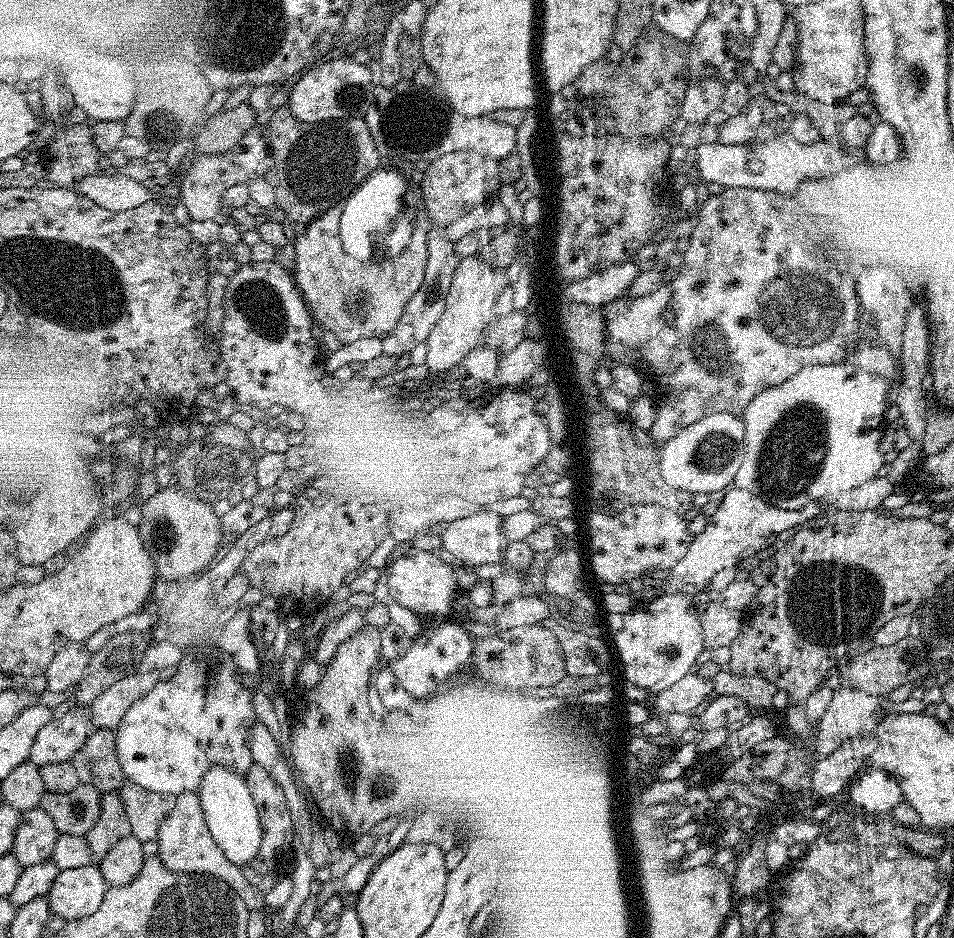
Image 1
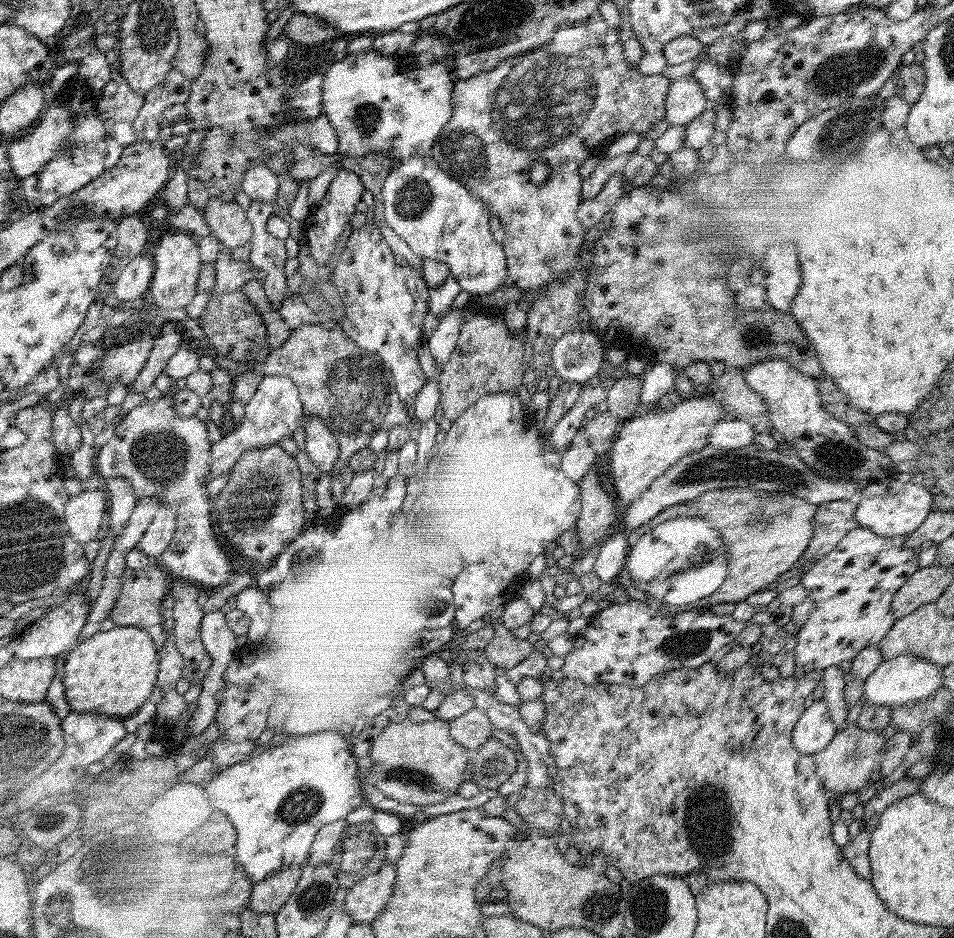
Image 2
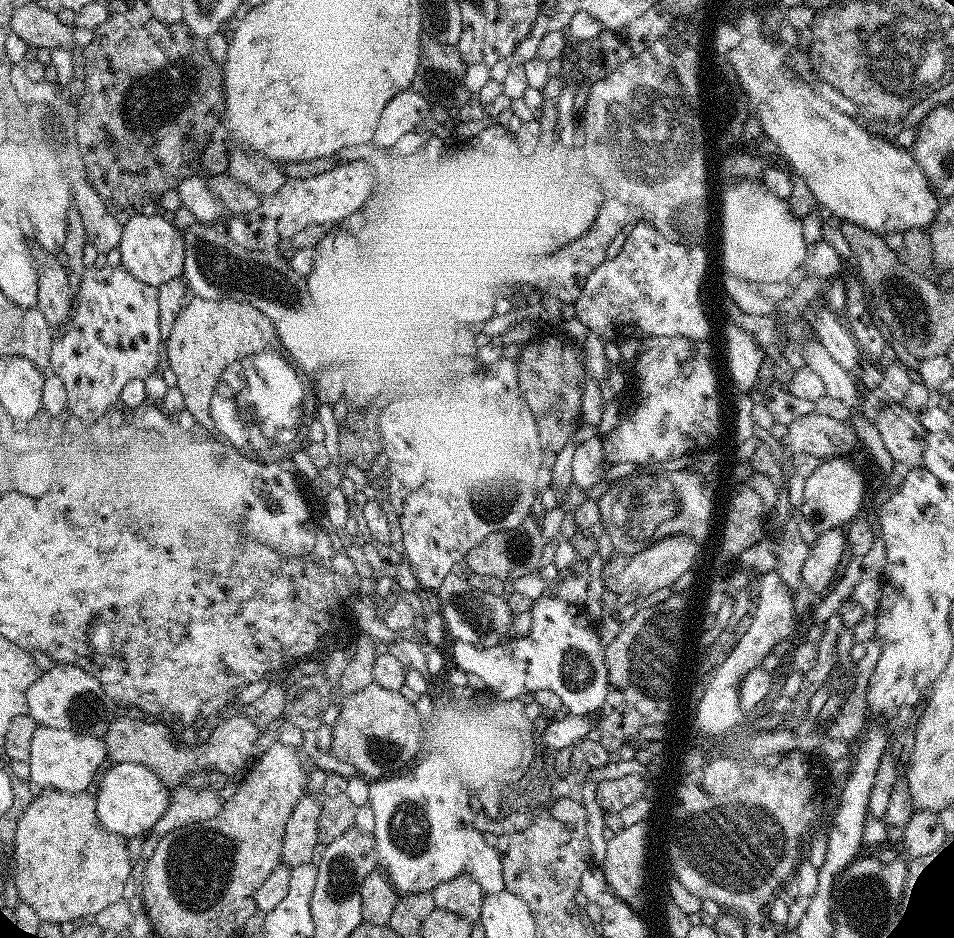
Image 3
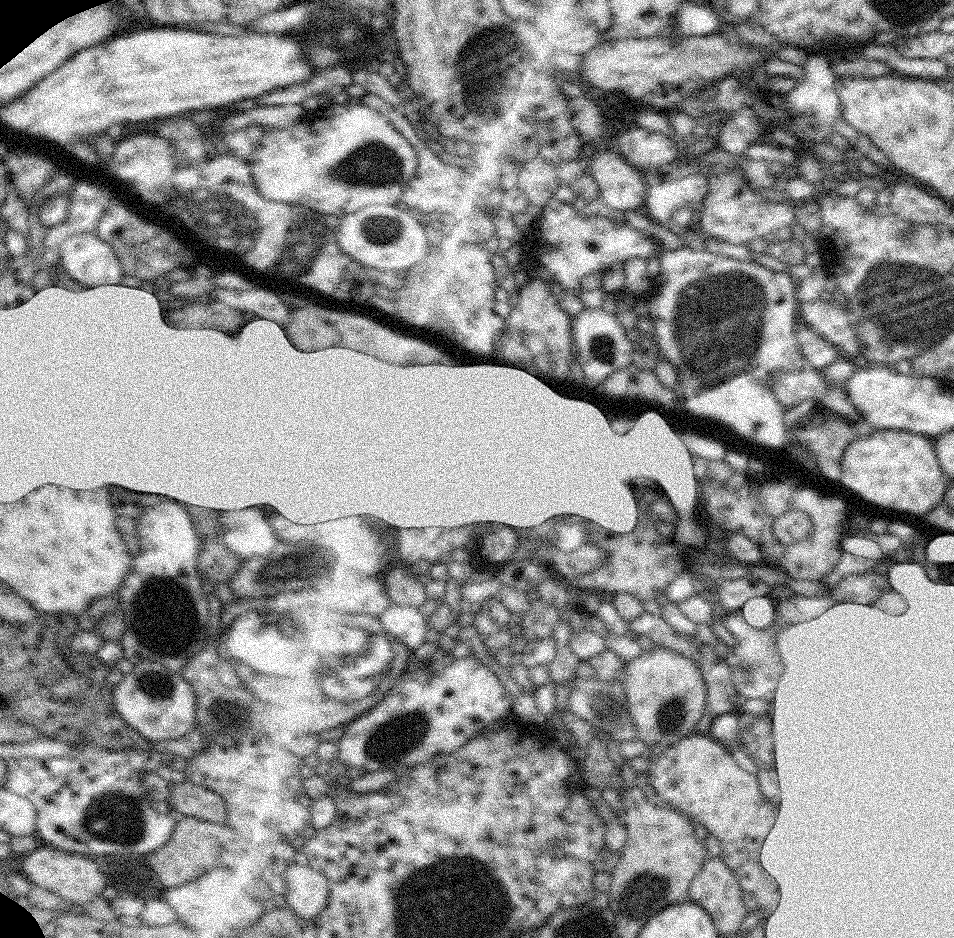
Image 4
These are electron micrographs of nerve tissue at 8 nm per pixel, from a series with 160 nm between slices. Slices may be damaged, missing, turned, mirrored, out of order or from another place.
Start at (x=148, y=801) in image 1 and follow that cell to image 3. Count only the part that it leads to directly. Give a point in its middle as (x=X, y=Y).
(x=442, y=934)

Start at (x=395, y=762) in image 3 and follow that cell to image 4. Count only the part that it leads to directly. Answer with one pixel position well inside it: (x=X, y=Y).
(x=666, y=695)

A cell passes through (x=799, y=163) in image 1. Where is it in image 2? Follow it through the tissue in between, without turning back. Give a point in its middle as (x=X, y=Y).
(x=686, y=102)

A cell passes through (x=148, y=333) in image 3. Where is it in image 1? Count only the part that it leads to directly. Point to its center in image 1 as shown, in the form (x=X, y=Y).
(x=211, y=173)

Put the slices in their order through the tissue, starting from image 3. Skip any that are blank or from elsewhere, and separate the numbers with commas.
3, 2, 4, 1

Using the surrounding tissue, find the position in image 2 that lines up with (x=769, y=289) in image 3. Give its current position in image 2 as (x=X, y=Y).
(x=320, y=124)

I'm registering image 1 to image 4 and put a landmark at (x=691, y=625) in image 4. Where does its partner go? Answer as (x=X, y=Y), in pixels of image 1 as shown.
(x=245, y=589)

